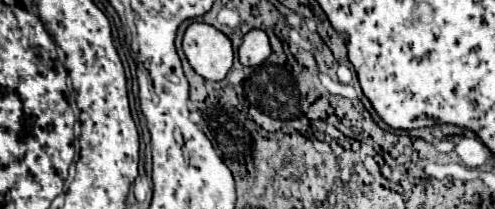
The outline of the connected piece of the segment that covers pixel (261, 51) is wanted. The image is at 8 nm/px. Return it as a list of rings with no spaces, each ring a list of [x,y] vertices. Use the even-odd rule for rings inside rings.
[[[250,29],[244,35],[244,41],[242,41],[240,49],[238,49],[240,63],[250,65],[250,67],[260,65],[270,53],[272,53],[272,47],[270,47],[268,35],[262,29]]]

